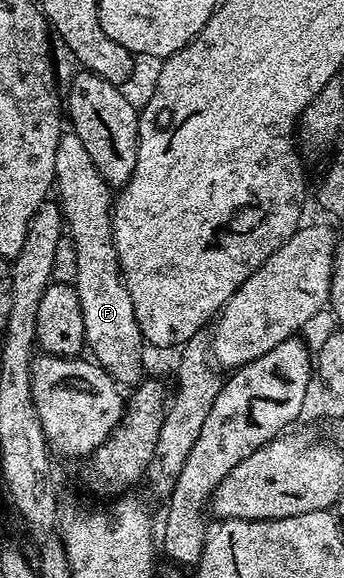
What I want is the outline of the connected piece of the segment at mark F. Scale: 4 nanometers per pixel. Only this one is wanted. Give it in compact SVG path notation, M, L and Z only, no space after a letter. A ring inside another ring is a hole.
M72 132L63 133L57 144L54 189L57 194L59 190L57 201L59 209L63 211L69 242L71 238L75 245L73 285L81 300L81 312L87 333L86 345L95 353L92 354L94 361L98 362L116 383L135 386L143 378L142 350L145 343L115 251L111 227L113 190L97 170L97 165L93 164L93 159L81 144L81 140Z

